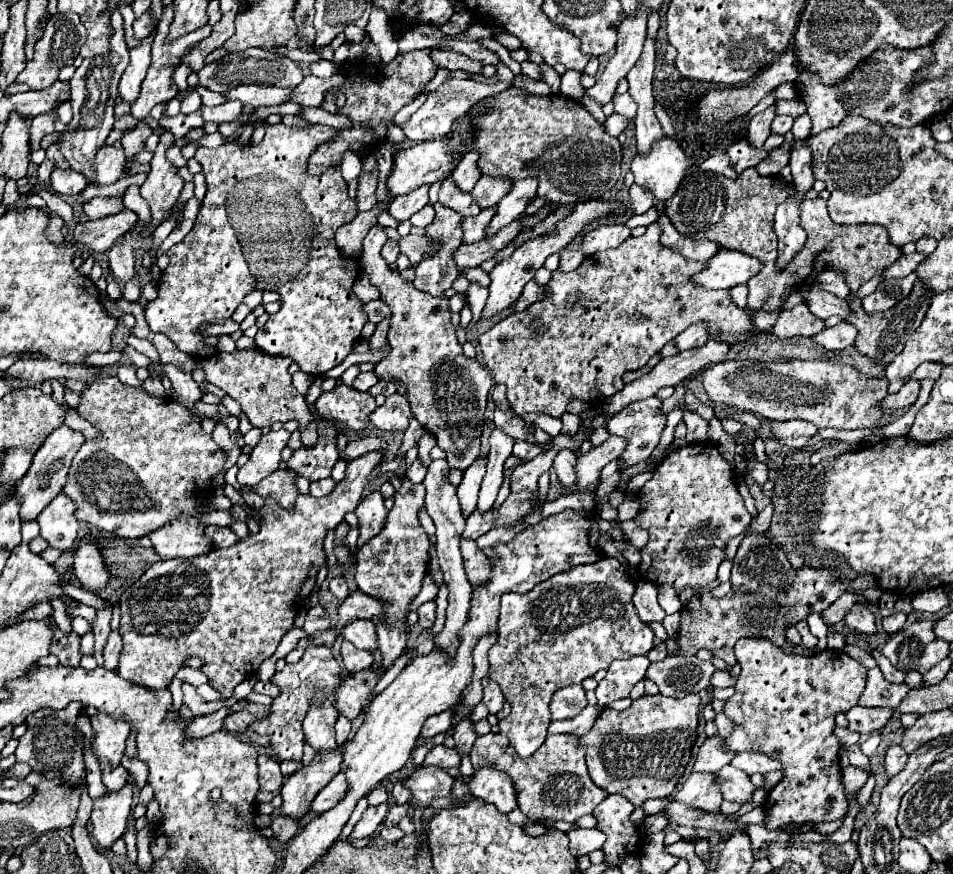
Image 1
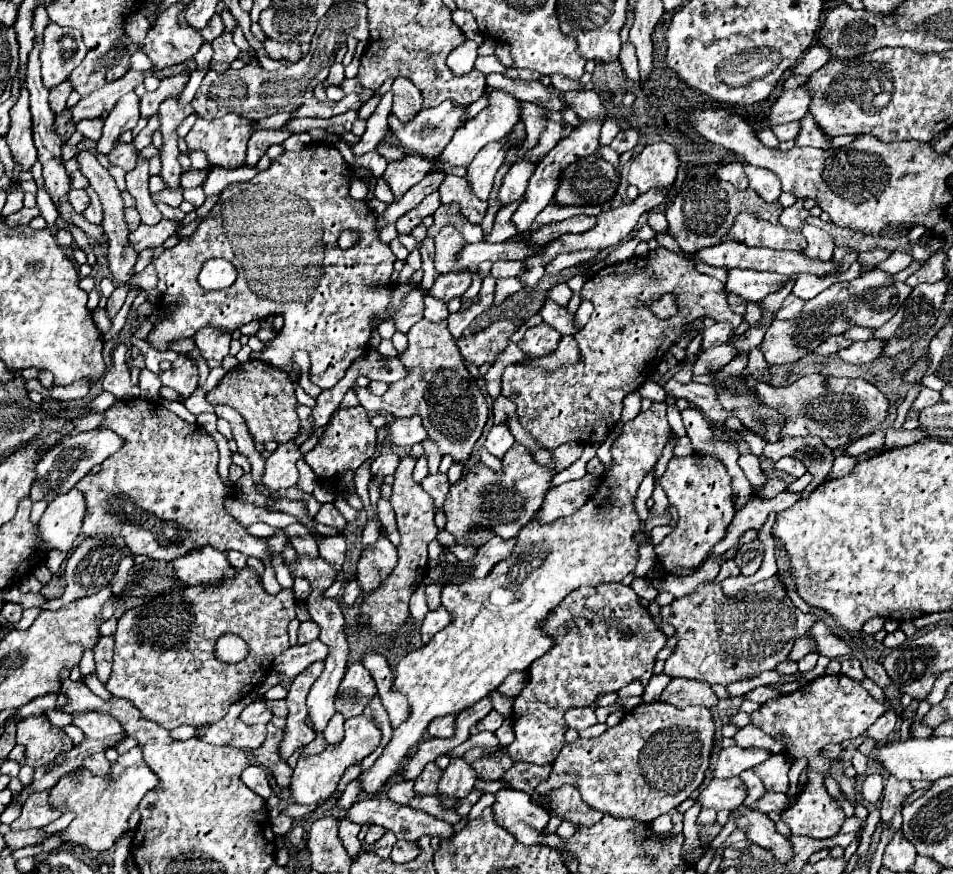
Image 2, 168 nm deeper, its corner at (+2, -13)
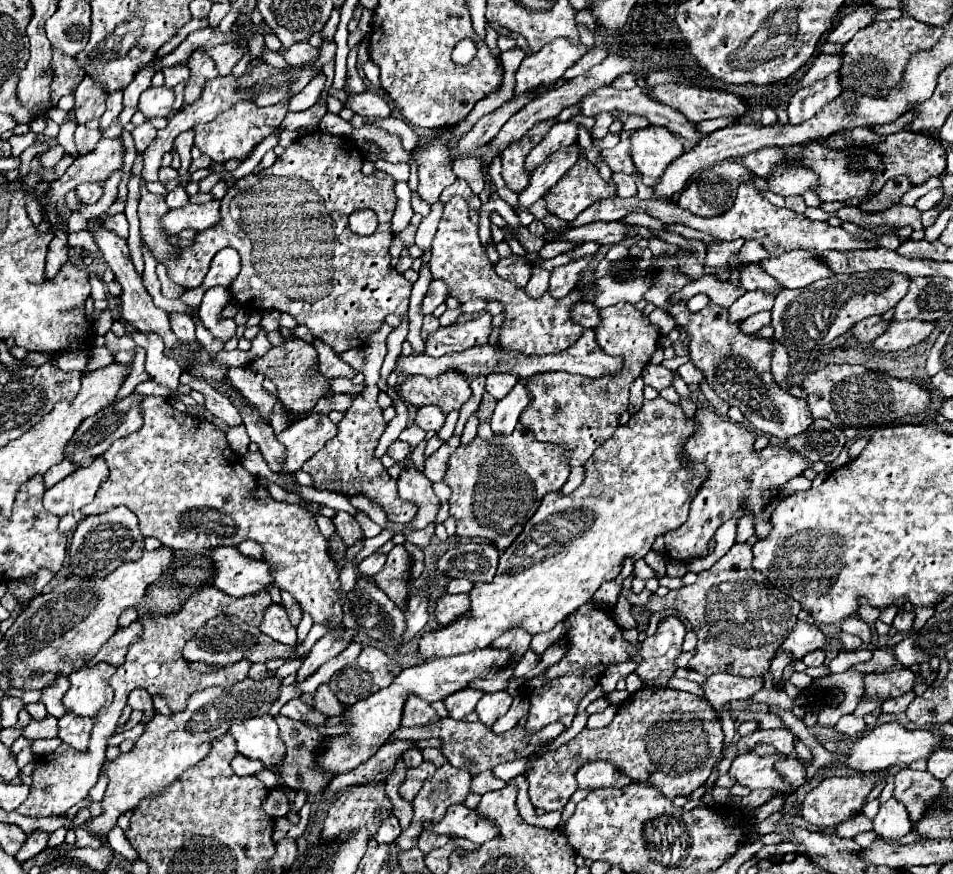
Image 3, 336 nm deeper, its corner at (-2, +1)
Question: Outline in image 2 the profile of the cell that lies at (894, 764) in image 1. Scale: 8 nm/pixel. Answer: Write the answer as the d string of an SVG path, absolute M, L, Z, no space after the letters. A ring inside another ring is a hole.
M890 776L886 780L884 786L884 794L882 794L882 822L888 822L896 812L900 812L904 808L906 798L912 794L912 786L908 780L896 780L894 776Z

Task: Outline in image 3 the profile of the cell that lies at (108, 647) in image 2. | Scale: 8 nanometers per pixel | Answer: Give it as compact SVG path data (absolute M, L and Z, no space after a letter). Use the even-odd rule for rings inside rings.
M132 622L126 628L118 628L116 634L98 650L94 660L90 660L90 664L108 662L112 666L120 666L124 662L124 656L126 656L130 642L134 642L134 638L138 638L138 636L140 636L140 624L138 622Z

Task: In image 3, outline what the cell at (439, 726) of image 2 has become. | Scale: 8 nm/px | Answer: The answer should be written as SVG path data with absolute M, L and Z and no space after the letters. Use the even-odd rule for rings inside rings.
M462 688L450 696L446 696L442 702L448 710L448 716L454 718L454 720L462 720L464 716L468 716L474 708L476 708L476 702L484 696L484 692L478 692L474 688Z

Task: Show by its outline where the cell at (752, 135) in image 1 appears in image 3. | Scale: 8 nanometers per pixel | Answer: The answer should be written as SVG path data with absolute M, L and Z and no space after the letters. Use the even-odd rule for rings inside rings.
M820 54L816 56L810 70L804 74L804 78L798 82L798 88L808 88L818 80L824 80L828 74L836 72L840 68L840 56L838 54Z

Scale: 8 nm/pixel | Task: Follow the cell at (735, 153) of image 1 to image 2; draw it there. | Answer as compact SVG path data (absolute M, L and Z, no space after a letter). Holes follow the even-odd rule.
M744 162L744 172L750 180L750 188L756 190L766 202L778 202L782 190L780 190L780 180L774 172L758 166L750 166Z

